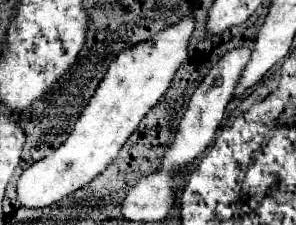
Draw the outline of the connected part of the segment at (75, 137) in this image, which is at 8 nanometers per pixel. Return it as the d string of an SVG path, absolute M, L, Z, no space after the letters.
M186 17L178 25L160 31L152 41L128 47L118 53L64 145L48 157L32 163L20 175L16 193L22 207L42 209L58 205L62 199L70 199L118 157L128 137L138 129L144 115L162 99L172 83L172 75L188 57L188 39L192 31L194 19Z

